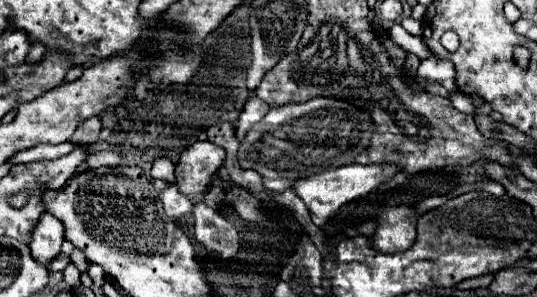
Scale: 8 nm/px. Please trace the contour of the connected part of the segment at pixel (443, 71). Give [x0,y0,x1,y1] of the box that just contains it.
[418,56,456,92]

